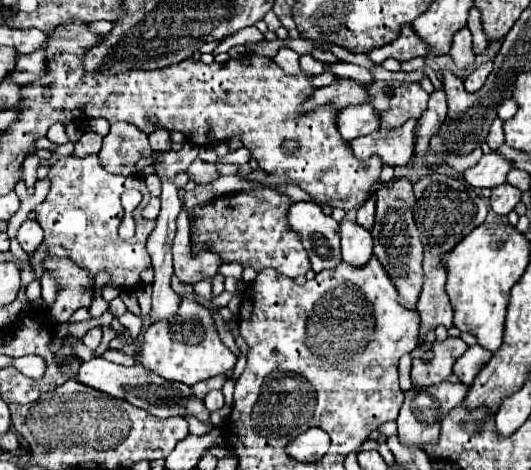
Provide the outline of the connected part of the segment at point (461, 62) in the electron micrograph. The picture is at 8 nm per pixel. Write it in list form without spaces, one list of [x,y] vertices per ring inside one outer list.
[[[468,27],[460,29],[454,35],[454,43],[452,43],[452,49],[450,49],[450,57],[454,59],[454,65],[458,69],[470,69],[474,65],[476,55],[472,51],[472,35],[470,35]]]

